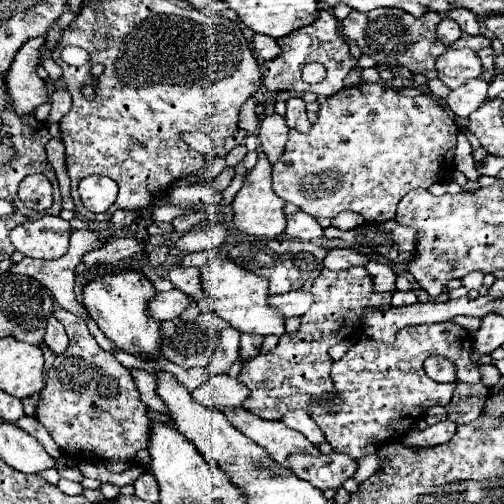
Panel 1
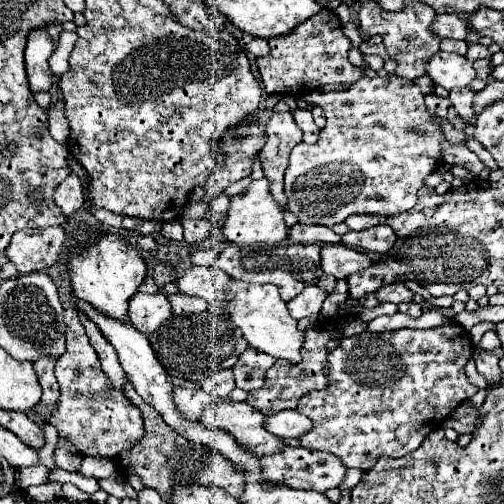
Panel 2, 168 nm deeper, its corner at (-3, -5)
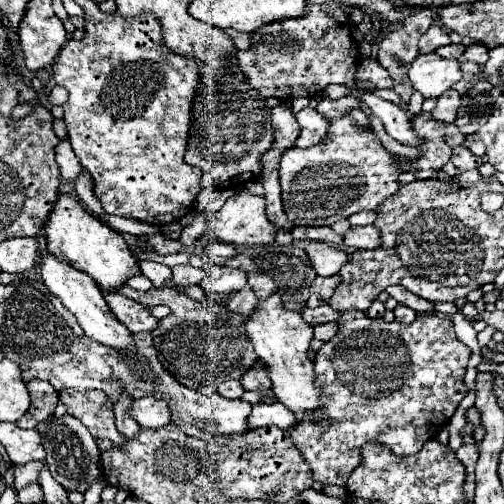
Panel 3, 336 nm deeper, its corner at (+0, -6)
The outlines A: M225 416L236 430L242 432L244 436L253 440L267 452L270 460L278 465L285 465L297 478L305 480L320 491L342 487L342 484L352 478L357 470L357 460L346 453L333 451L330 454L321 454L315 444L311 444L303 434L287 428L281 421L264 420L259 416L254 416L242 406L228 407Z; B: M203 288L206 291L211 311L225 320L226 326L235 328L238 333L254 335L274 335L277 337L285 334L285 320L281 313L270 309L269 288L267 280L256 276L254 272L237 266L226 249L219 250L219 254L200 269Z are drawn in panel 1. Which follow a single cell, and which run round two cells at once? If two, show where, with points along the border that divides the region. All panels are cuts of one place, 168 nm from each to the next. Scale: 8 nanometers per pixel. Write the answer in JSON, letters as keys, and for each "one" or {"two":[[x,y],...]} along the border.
{"A":{"two":[[321,455],[293,453],[286,460],[286,465]]},"B":"one"}

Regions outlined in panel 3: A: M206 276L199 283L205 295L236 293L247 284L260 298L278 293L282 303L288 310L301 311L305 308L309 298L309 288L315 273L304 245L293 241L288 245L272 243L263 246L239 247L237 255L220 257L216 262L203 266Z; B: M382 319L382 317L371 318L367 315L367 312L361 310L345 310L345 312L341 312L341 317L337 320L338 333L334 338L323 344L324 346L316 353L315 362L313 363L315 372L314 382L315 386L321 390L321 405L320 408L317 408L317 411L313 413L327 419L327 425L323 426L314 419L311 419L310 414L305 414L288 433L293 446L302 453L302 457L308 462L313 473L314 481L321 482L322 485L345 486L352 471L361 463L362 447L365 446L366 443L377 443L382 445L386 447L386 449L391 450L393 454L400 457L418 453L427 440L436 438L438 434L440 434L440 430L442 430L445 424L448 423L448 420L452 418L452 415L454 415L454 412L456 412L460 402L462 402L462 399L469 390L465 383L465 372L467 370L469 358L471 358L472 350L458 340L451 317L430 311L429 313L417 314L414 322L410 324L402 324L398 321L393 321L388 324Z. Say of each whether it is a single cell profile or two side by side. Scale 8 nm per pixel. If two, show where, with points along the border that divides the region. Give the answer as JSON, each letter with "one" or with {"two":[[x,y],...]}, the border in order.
{"A":{"two":[[216,262],[240,269],[245,274],[247,283]]},"B":"one"}

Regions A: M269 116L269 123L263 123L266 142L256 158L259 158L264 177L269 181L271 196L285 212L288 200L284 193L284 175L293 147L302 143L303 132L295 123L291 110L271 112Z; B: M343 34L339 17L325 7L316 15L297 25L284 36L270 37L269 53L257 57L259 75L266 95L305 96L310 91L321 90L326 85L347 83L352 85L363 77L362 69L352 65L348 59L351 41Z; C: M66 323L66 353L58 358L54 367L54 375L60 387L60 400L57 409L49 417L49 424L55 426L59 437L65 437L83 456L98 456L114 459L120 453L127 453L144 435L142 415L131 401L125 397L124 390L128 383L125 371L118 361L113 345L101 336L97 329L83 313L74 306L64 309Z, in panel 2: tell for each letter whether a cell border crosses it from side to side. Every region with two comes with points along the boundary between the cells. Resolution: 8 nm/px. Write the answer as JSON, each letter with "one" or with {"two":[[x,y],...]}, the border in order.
{"A":"one","B":"one","C":{"two":[[79,312],[78,317],[98,357],[102,372],[110,384],[123,394]]}}

